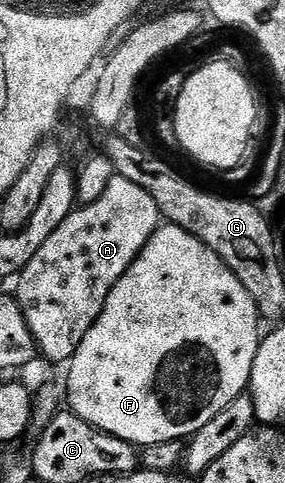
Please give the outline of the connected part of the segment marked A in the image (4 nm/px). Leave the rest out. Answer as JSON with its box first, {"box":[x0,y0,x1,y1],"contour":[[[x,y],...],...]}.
{"box":[16,176,162,363],"contour":[[[115,176],[96,204],[78,206],[48,236],[40,252],[28,260],[16,278],[18,307],[41,357],[50,362],[69,363],[76,348],[80,348],[80,340],[88,336],[88,328],[96,324],[108,292],[116,288],[120,276],[128,272],[162,221],[156,200],[140,184]]]}

